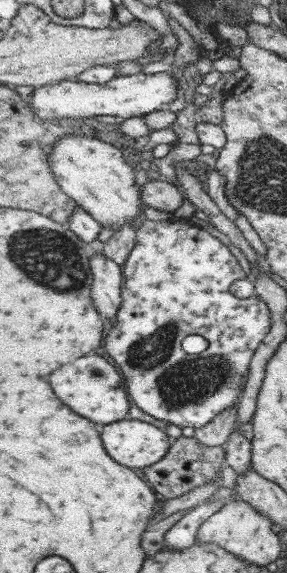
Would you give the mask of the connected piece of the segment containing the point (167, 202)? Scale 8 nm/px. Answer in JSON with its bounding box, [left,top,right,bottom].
[144,179,184,214]

